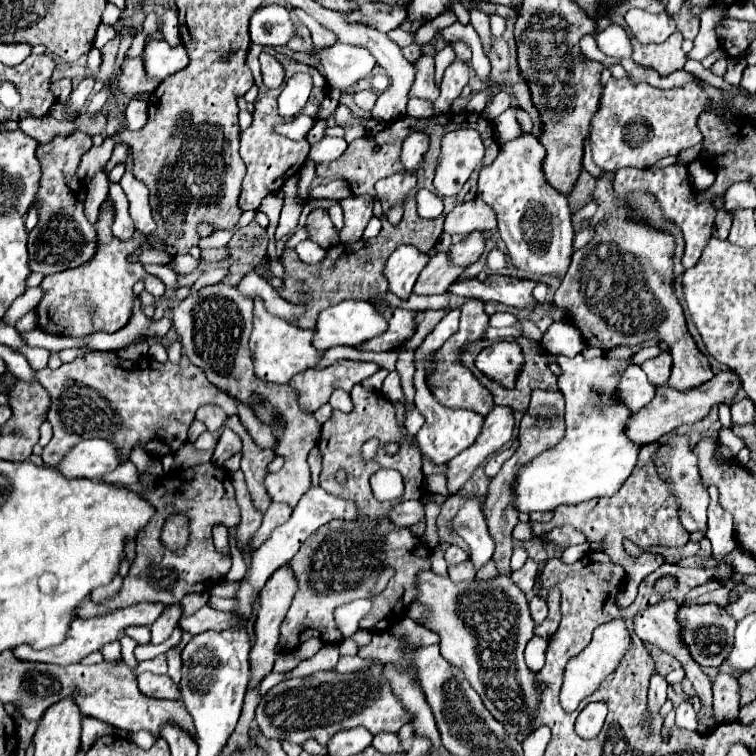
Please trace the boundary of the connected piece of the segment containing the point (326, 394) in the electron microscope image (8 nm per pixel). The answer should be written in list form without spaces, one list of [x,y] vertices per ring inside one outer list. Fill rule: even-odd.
[[[340,360],[324,370],[304,370],[292,378],[290,386],[296,390],[298,402],[302,410],[314,414],[320,406],[324,406],[332,394],[332,390],[342,388],[346,392],[352,390],[354,384],[360,384],[364,378],[372,376],[378,370],[372,362],[352,362]]]

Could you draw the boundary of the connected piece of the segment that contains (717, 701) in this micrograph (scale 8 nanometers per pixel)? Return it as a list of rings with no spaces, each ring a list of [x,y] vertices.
[[[718,672],[714,686],[714,712],[720,722],[734,722],[738,718],[740,695],[738,678],[728,672]]]

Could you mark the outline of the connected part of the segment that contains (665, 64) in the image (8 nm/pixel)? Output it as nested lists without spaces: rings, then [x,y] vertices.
[[[674,32],[664,44],[642,46],[632,37],[632,60],[638,66],[656,70],[660,76],[668,76],[676,70],[682,70],[686,64],[686,54],[682,52],[682,34]]]

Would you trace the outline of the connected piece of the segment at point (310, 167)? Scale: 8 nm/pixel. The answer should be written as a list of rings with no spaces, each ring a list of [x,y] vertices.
[[[306,160],[302,170],[300,170],[300,182],[298,182],[298,199],[304,201],[308,197],[308,187],[312,181],[317,177],[316,170],[314,170],[314,162],[312,160]]]

